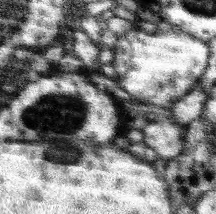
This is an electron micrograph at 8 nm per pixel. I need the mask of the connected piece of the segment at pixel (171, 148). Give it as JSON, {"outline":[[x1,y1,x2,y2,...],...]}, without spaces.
{"outline":[[171,117,151,121,141,130,143,142,158,154,158,158,168,162,183,150,186,127]]}

